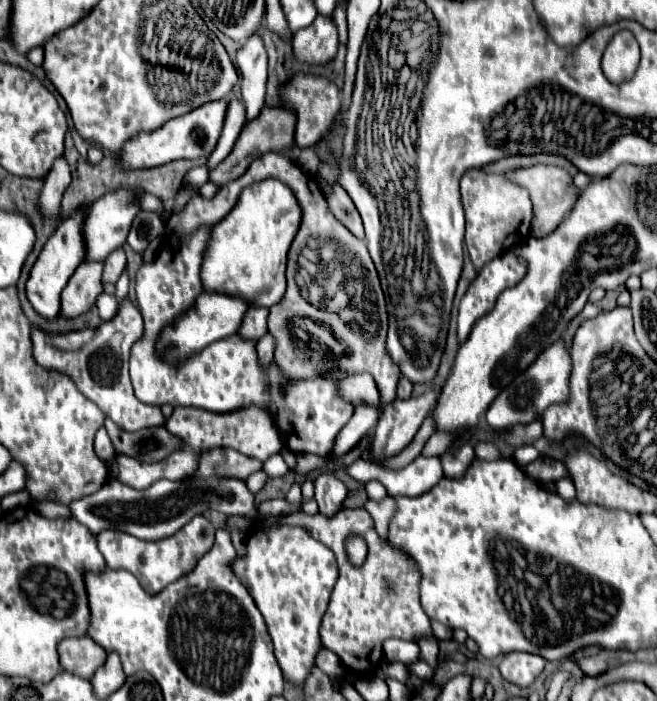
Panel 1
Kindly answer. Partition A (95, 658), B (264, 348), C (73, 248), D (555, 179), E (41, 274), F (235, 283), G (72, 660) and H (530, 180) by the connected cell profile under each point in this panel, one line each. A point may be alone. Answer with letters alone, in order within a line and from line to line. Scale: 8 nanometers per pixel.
A G
B
C E
D H
F

